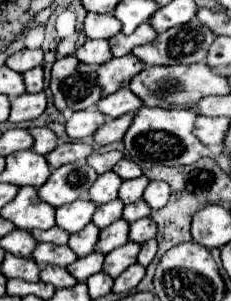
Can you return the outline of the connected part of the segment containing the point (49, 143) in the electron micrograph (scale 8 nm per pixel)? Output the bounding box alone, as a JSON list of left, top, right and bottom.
[29,128,57,156]

